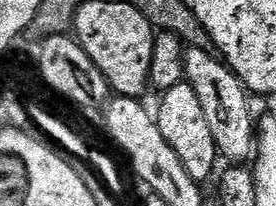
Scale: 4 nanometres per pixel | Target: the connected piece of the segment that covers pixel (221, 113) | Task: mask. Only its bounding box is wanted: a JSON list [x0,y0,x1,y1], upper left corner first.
[184,48,256,166]

